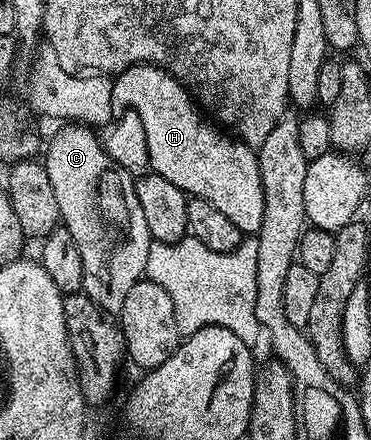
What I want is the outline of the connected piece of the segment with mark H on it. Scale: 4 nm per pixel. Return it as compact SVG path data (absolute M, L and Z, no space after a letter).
M134 64L113 77L112 83L115 105L119 109L135 112L144 126L153 175L168 178L168 182L172 182L172 186L180 186L187 197L212 202L212 206L216 206L216 210L220 210L220 214L224 214L231 222L236 222L244 234L257 233L264 218L264 190L255 149L223 134L213 123L205 124L202 121L203 113L196 107L186 87L155 64Z

